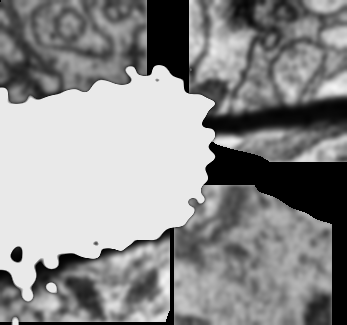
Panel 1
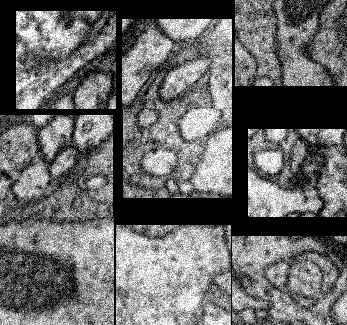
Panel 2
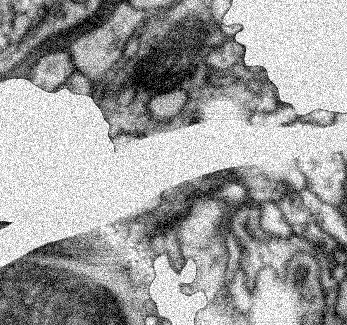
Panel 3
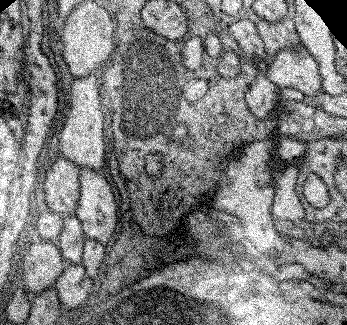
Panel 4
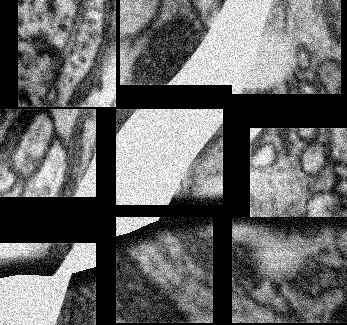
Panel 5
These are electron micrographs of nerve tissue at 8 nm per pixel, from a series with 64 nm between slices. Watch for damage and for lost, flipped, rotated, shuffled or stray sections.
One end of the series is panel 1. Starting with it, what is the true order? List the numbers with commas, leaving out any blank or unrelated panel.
1, 2, 3, 4, 5

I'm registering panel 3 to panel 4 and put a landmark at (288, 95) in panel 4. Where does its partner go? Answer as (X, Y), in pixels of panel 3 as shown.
(300, 184)

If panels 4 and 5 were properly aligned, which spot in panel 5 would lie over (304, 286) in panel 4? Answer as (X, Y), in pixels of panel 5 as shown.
(268, 313)

